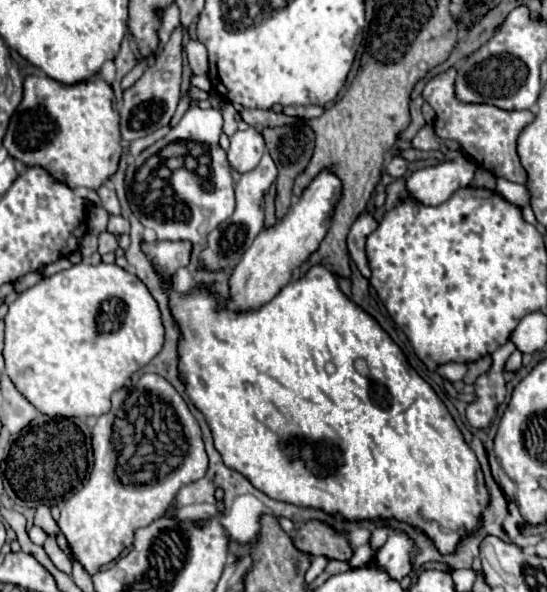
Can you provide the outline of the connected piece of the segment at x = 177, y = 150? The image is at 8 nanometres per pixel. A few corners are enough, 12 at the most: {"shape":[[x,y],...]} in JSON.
{"shape":[[190,108],[128,164],[128,204],[158,240],[234,212],[222,114]]}

